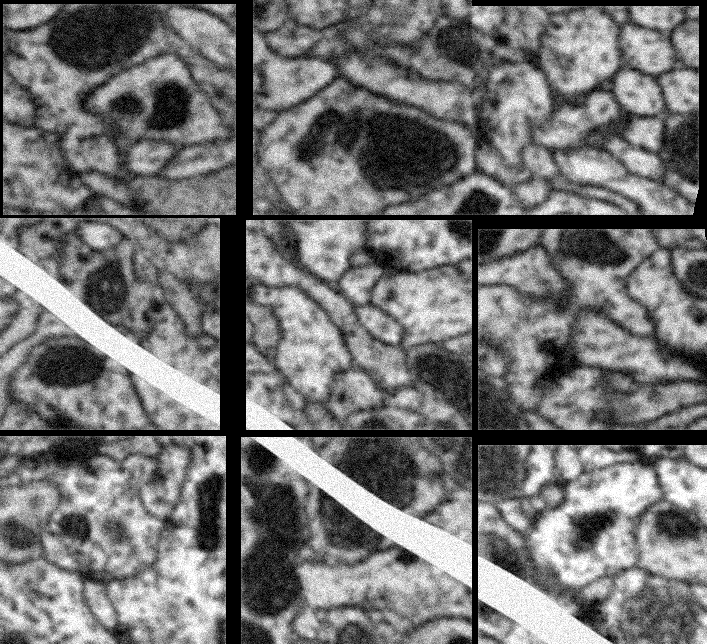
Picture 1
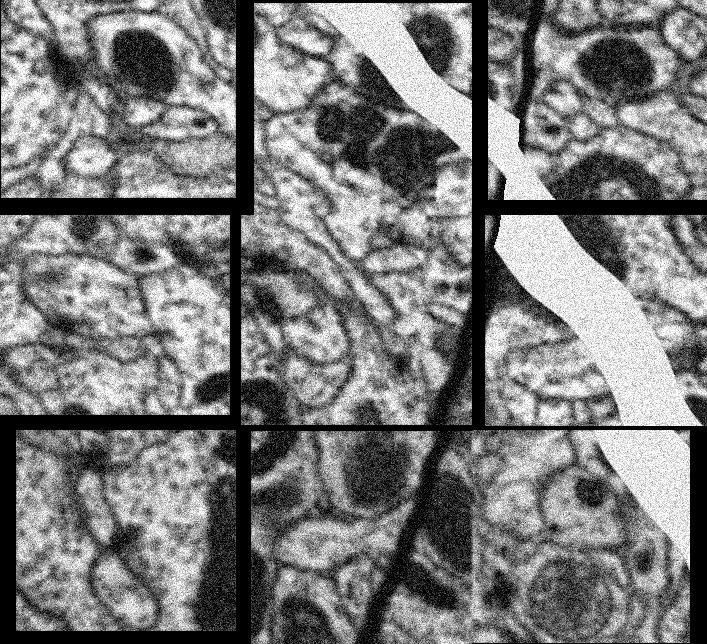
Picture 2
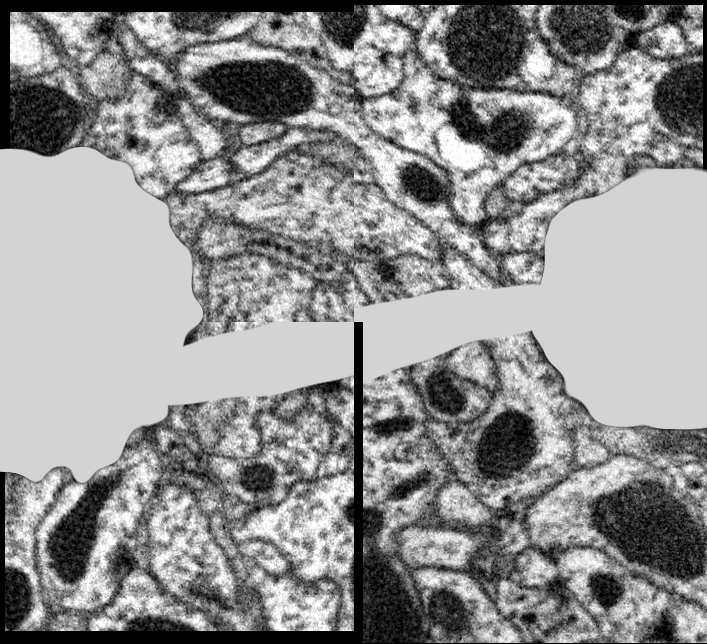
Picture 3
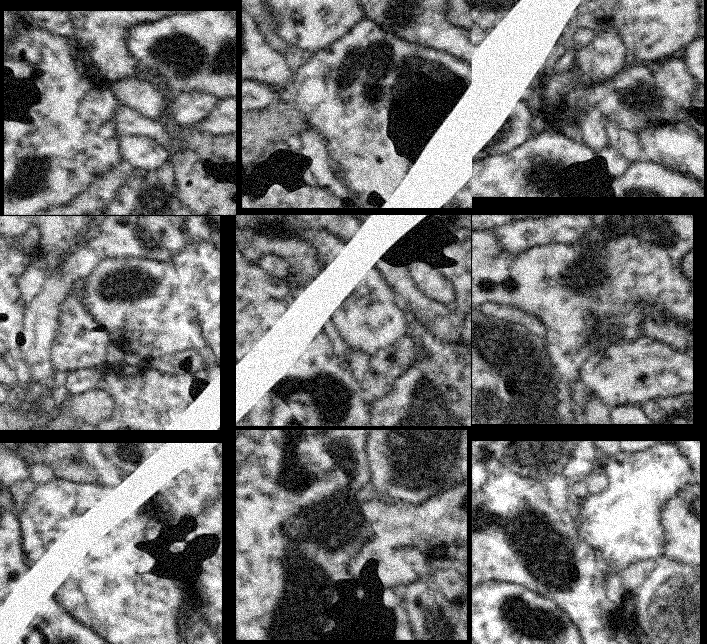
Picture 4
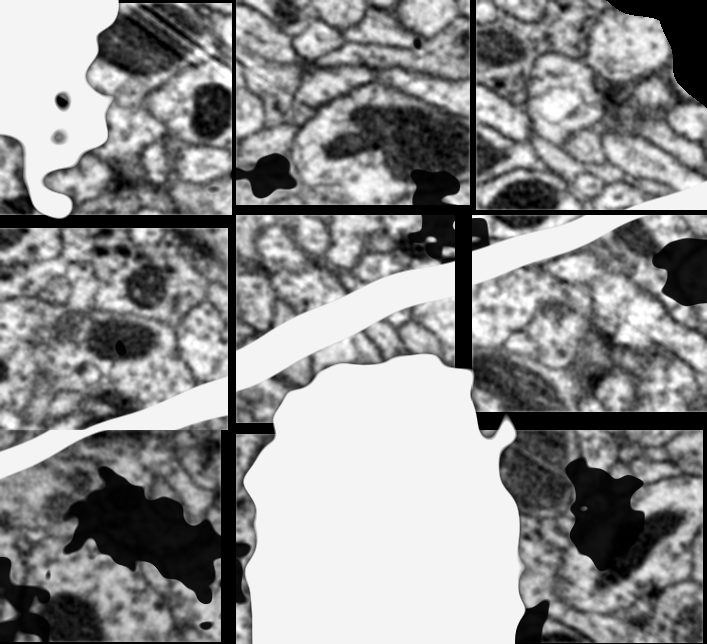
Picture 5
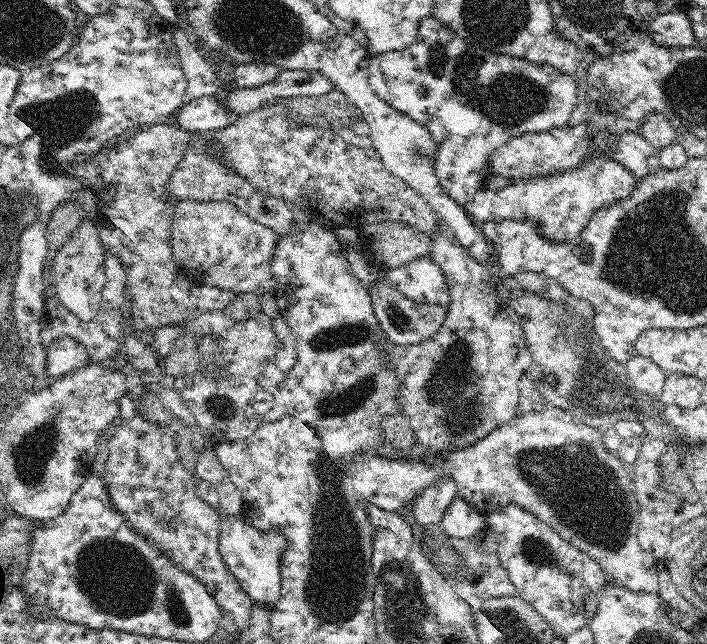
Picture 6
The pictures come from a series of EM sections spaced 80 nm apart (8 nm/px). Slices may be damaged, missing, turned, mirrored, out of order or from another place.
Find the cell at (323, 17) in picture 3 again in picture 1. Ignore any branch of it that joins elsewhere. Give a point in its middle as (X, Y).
(288, 82)

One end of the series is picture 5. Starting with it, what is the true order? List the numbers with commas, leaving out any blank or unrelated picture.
5, 1, 4, 2, 6, 3

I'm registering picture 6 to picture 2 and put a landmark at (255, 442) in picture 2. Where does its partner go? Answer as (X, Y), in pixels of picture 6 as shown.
(343, 381)

